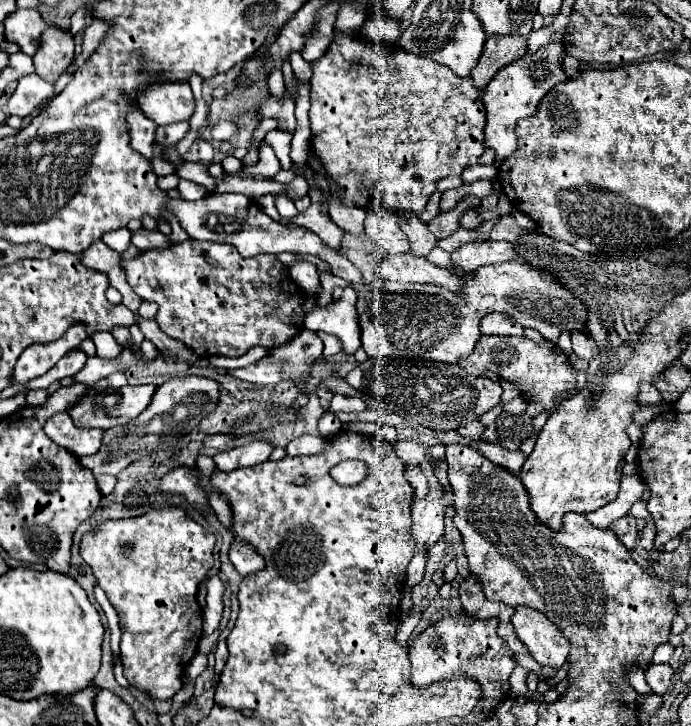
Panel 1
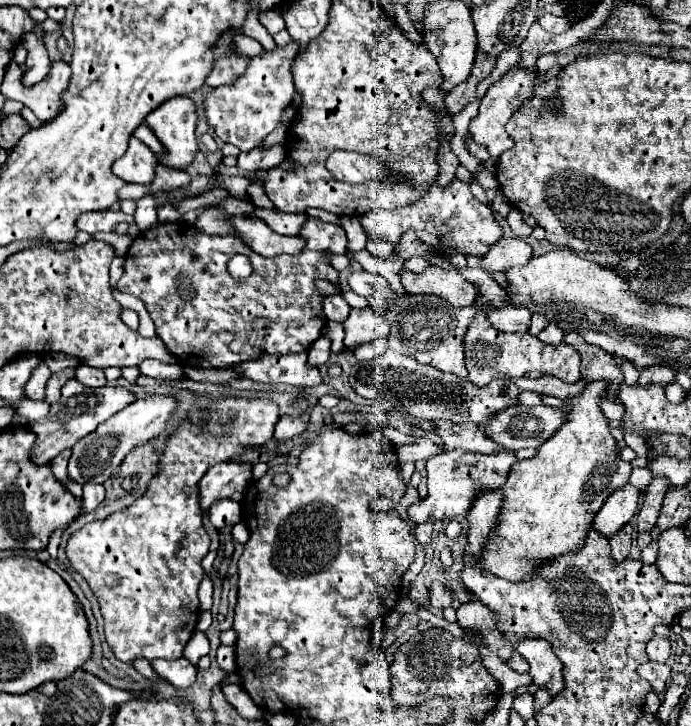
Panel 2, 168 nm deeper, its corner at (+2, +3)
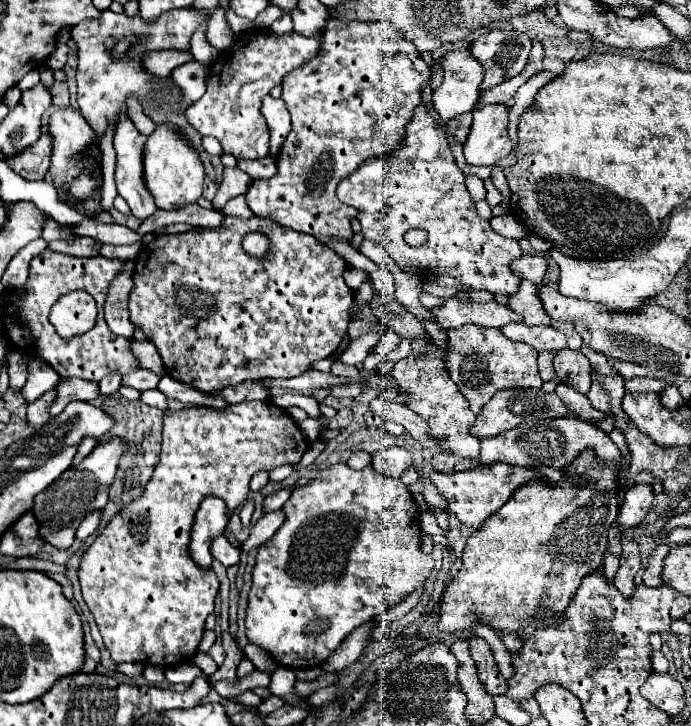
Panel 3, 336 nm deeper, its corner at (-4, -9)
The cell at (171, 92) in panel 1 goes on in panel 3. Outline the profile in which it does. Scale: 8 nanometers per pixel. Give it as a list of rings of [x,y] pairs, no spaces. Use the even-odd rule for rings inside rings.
[[[160,124],[144,146],[144,180],[150,188],[156,206],[164,210],[182,208],[202,196],[204,164],[200,152],[176,124]]]

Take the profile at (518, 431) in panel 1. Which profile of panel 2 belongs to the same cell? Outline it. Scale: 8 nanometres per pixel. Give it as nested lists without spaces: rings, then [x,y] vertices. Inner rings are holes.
[[[514,406],[506,408],[492,418],[492,430],[488,436],[506,450],[534,448],[538,450],[562,424],[566,422],[564,408],[552,406]]]

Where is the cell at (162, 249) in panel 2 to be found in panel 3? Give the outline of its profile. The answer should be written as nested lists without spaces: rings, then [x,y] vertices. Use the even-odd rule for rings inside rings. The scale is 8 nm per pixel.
[[[226,216],[224,226],[222,228],[194,228],[190,232],[182,232],[182,234],[160,234],[156,240],[148,242],[142,246],[140,254],[136,256],[136,268],[134,268],[134,288],[130,292],[130,302],[128,302],[128,310],[130,310],[130,320],[136,326],[144,328],[144,334],[148,336],[148,340],[156,346],[158,354],[162,356],[166,374],[200,390],[200,392],[216,392],[234,384],[240,384],[244,380],[258,380],[258,378],[292,378],[292,376],[300,376],[306,370],[312,368],[314,362],[328,358],[342,342],[342,336],[346,334],[346,326],[350,322],[350,308],[352,308],[352,290],[346,286],[342,272],[346,270],[346,262],[328,246],[320,244],[314,236],[310,234],[302,234],[296,232],[292,228],[280,226],[274,220],[268,218],[250,218],[250,220],[238,220],[238,218],[230,218]],[[248,232],[264,232],[270,238],[270,254],[266,258],[254,258],[250,254],[246,254],[242,250],[242,236]]]

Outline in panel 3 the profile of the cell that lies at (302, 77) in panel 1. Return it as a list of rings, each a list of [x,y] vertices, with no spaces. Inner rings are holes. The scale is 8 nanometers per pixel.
[[[282,16],[282,18],[278,18],[278,20],[270,26],[270,30],[276,32],[276,36],[282,36],[282,34],[292,32],[292,20],[290,20],[290,16]]]

